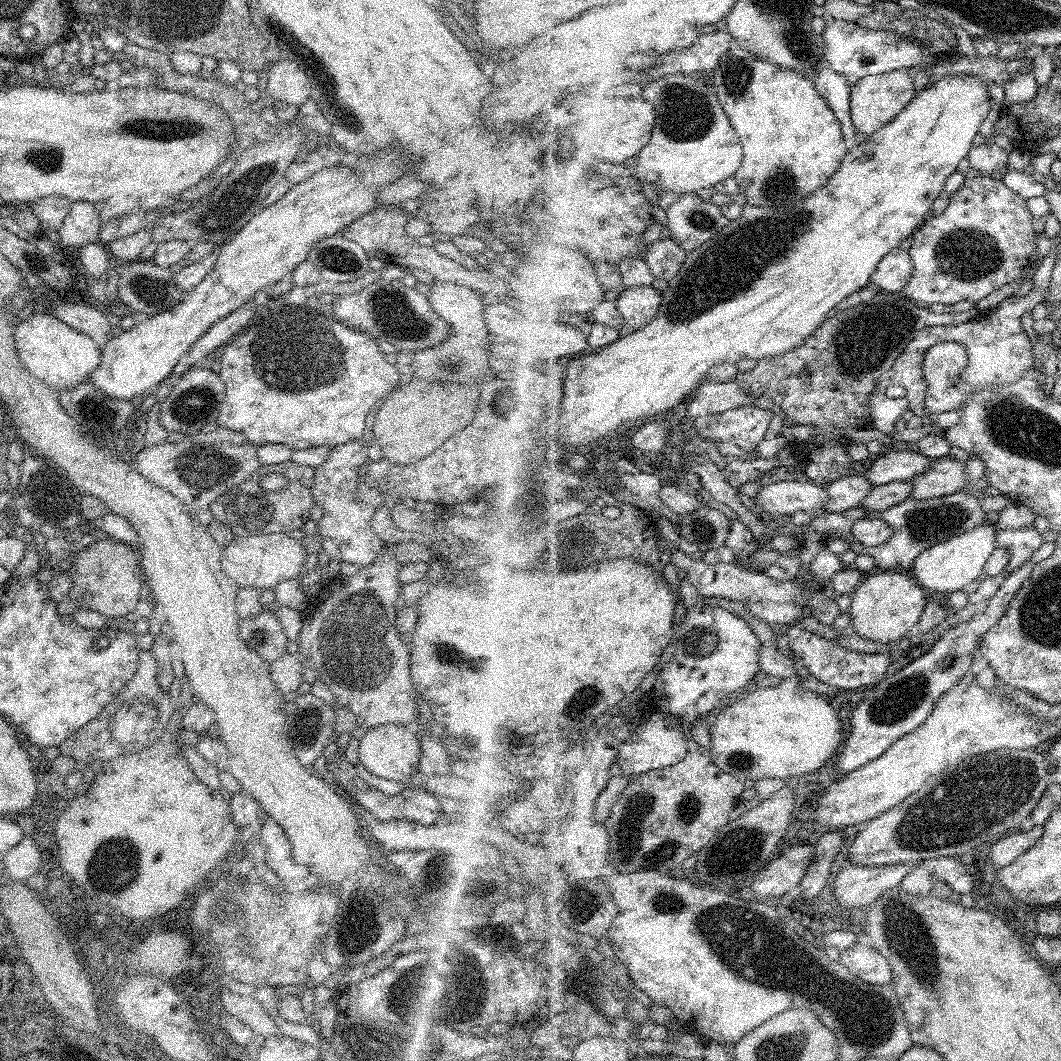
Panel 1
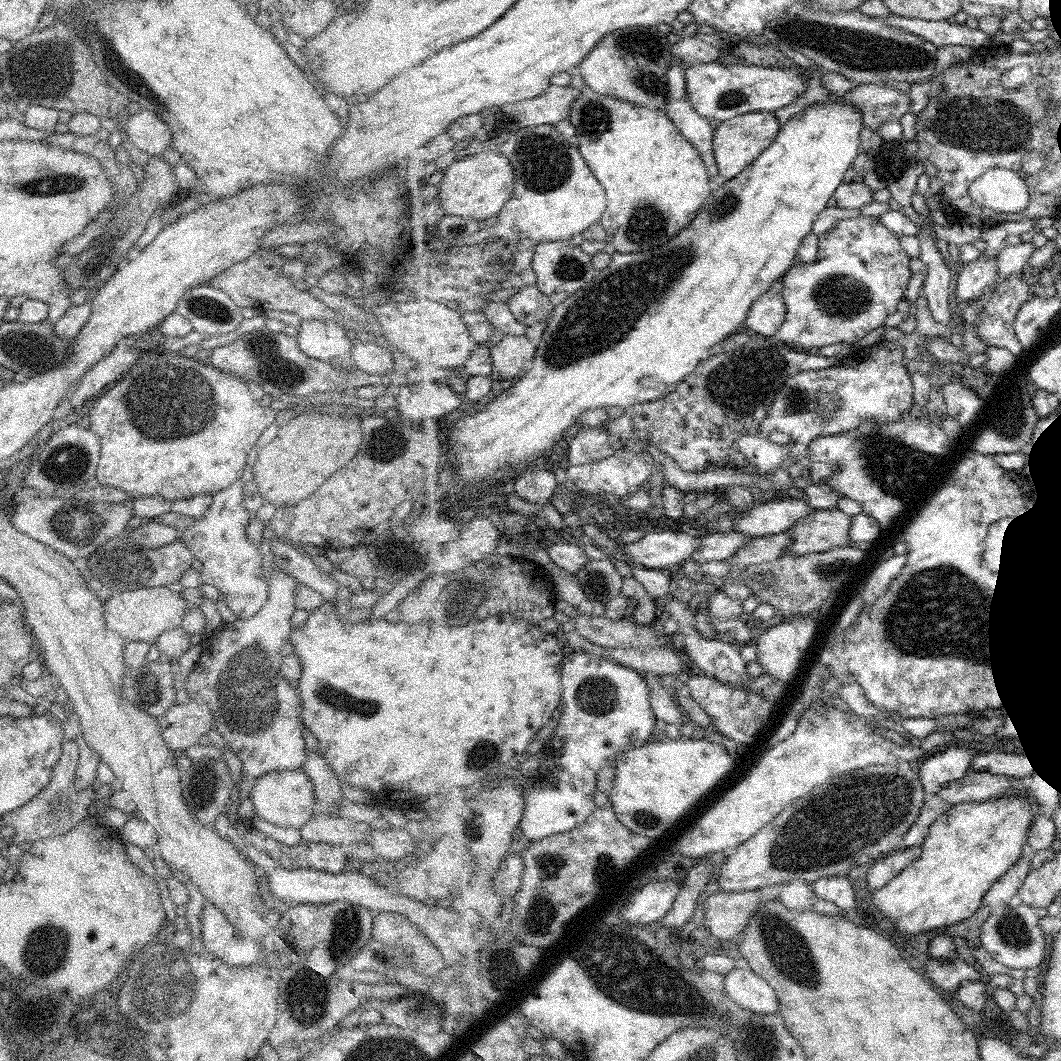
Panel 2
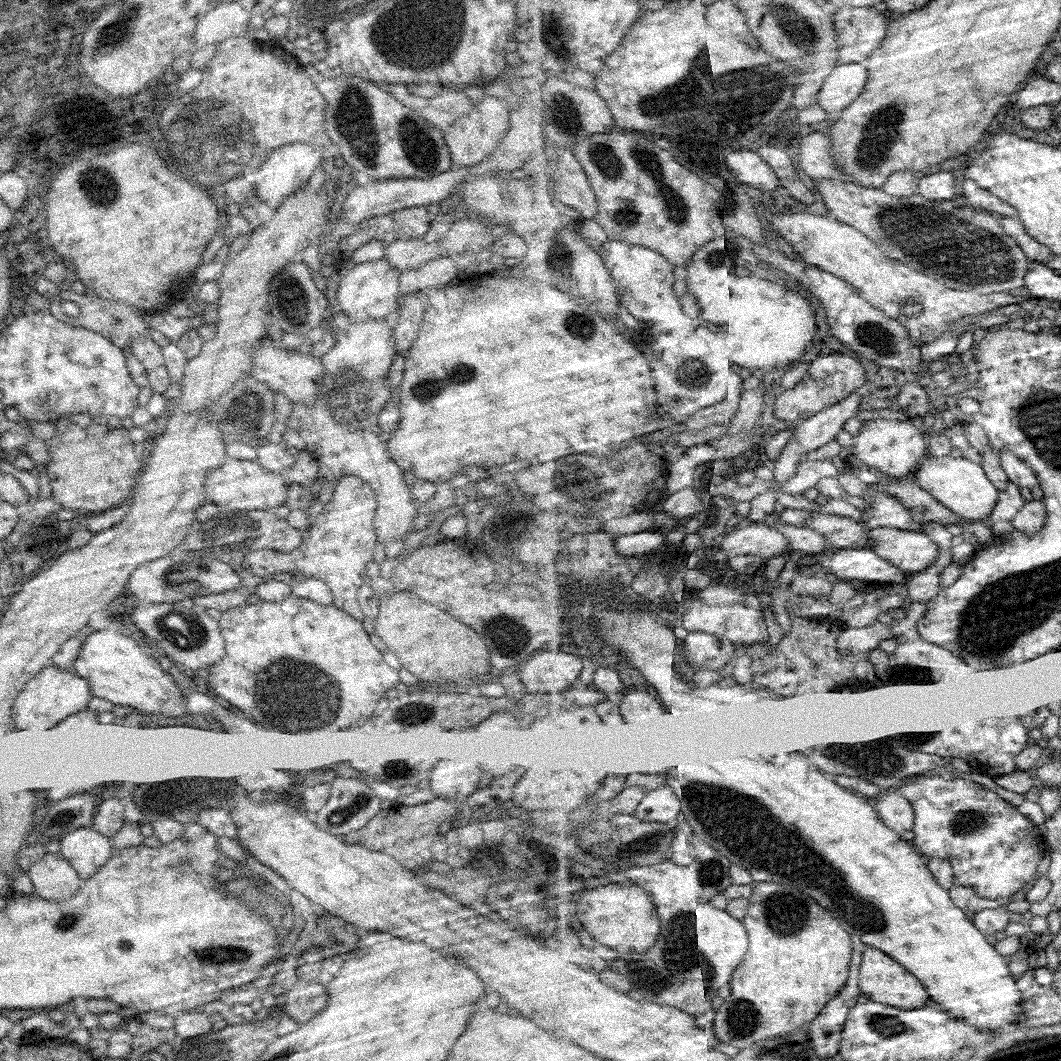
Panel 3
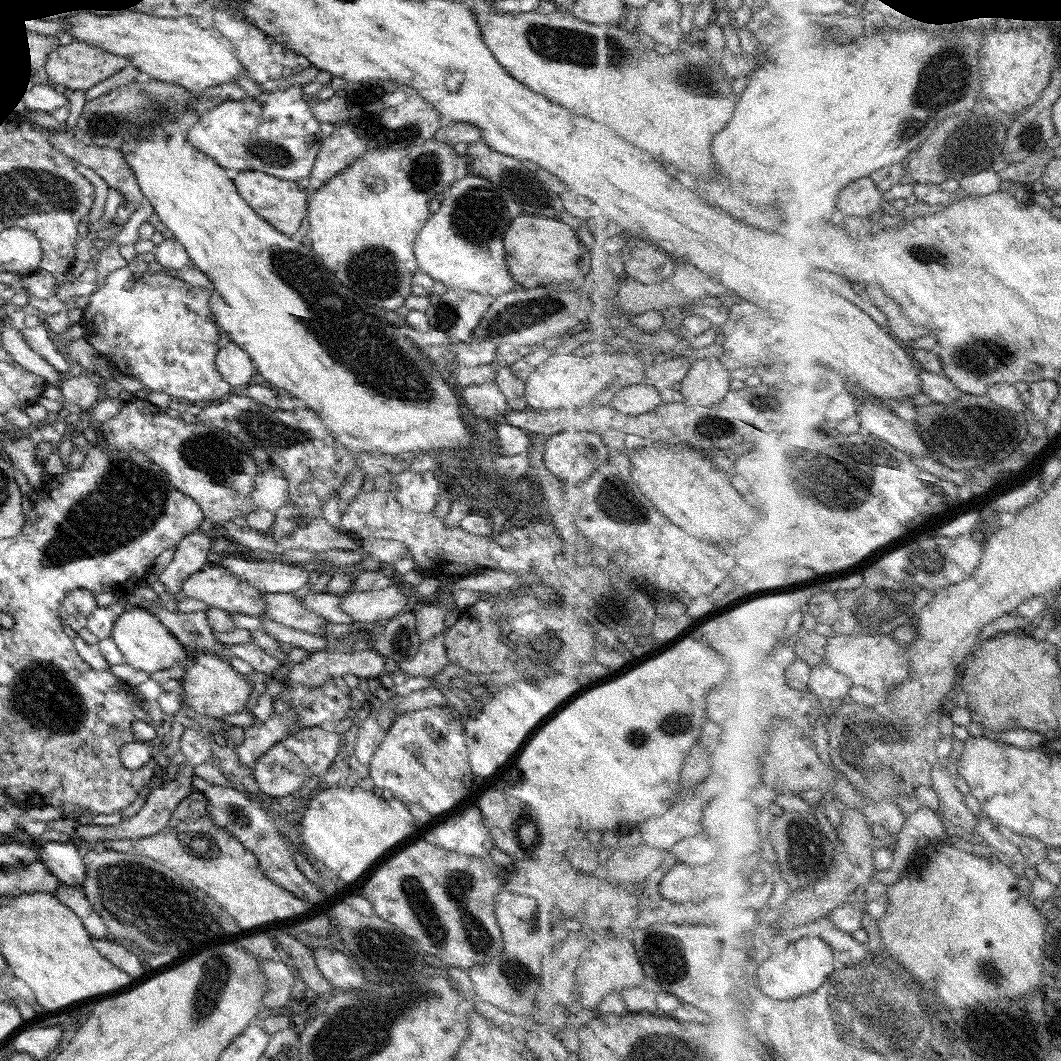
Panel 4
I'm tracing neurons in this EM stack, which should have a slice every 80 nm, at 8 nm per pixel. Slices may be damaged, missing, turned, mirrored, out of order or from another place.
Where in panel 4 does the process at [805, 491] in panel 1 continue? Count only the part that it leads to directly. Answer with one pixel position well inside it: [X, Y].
[369, 607]

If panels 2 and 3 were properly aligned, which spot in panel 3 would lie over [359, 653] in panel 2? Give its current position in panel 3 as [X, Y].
[465, 431]

